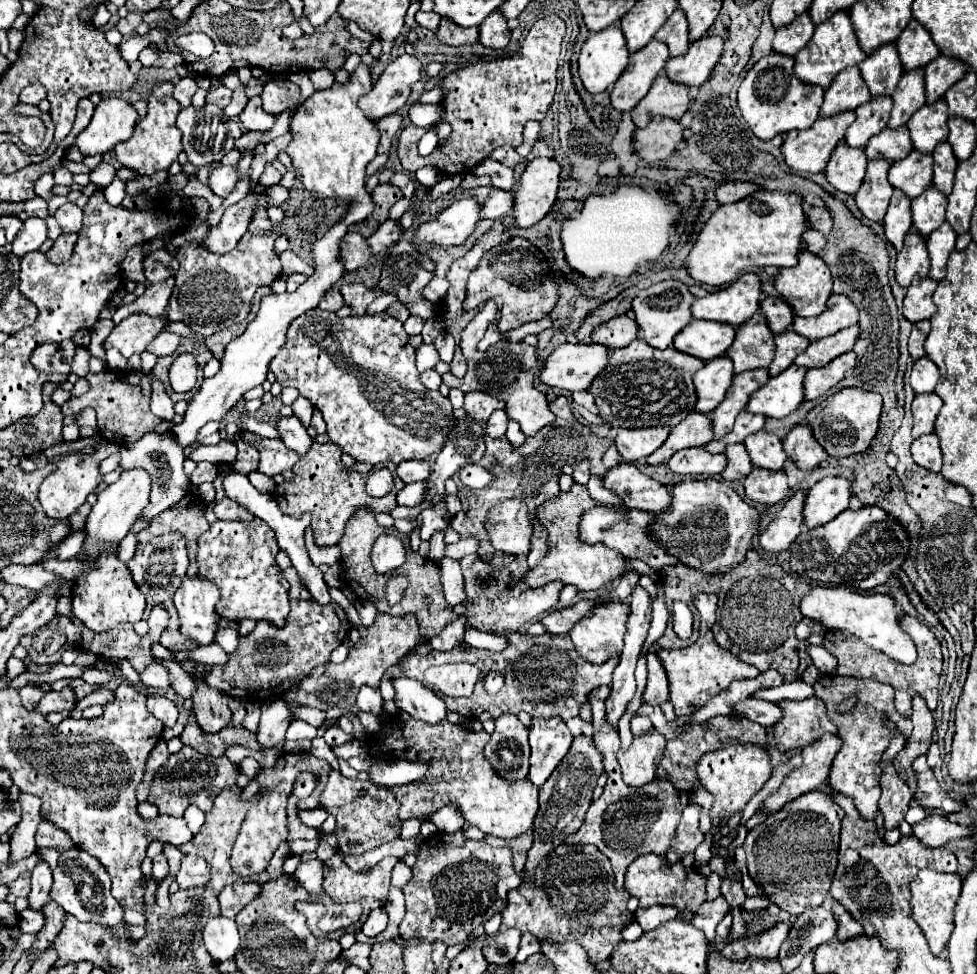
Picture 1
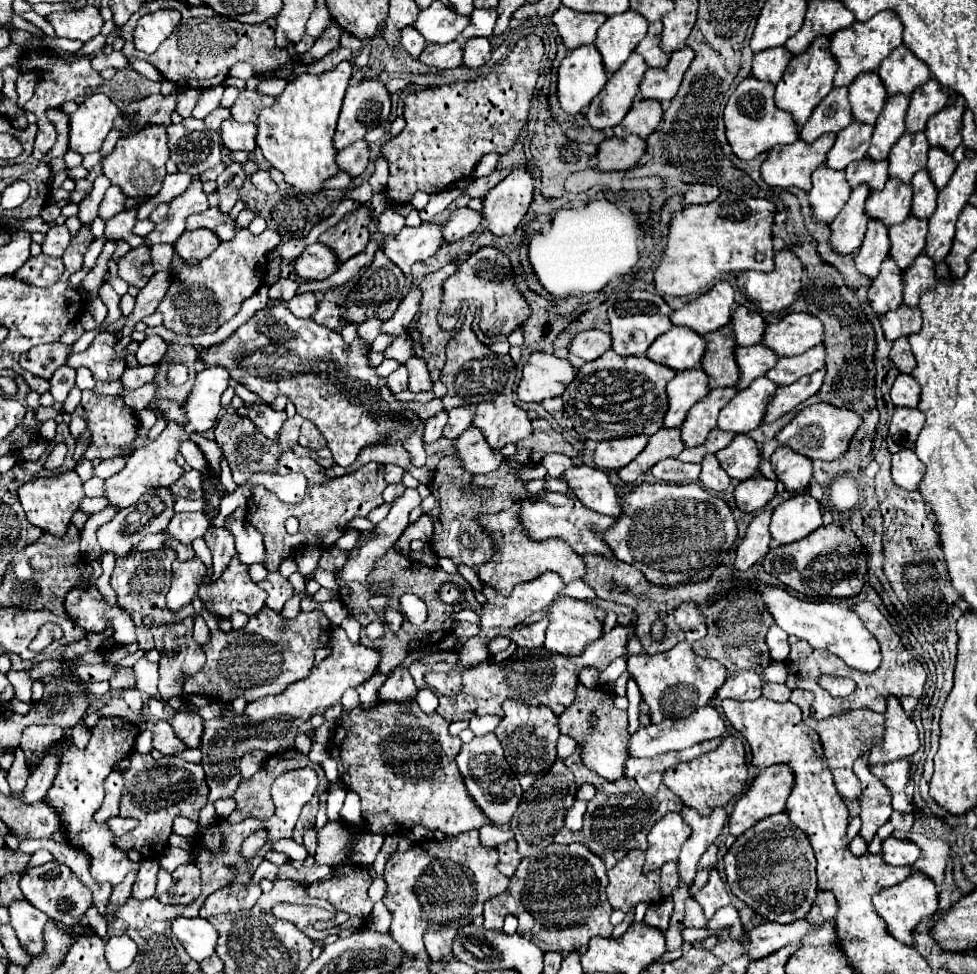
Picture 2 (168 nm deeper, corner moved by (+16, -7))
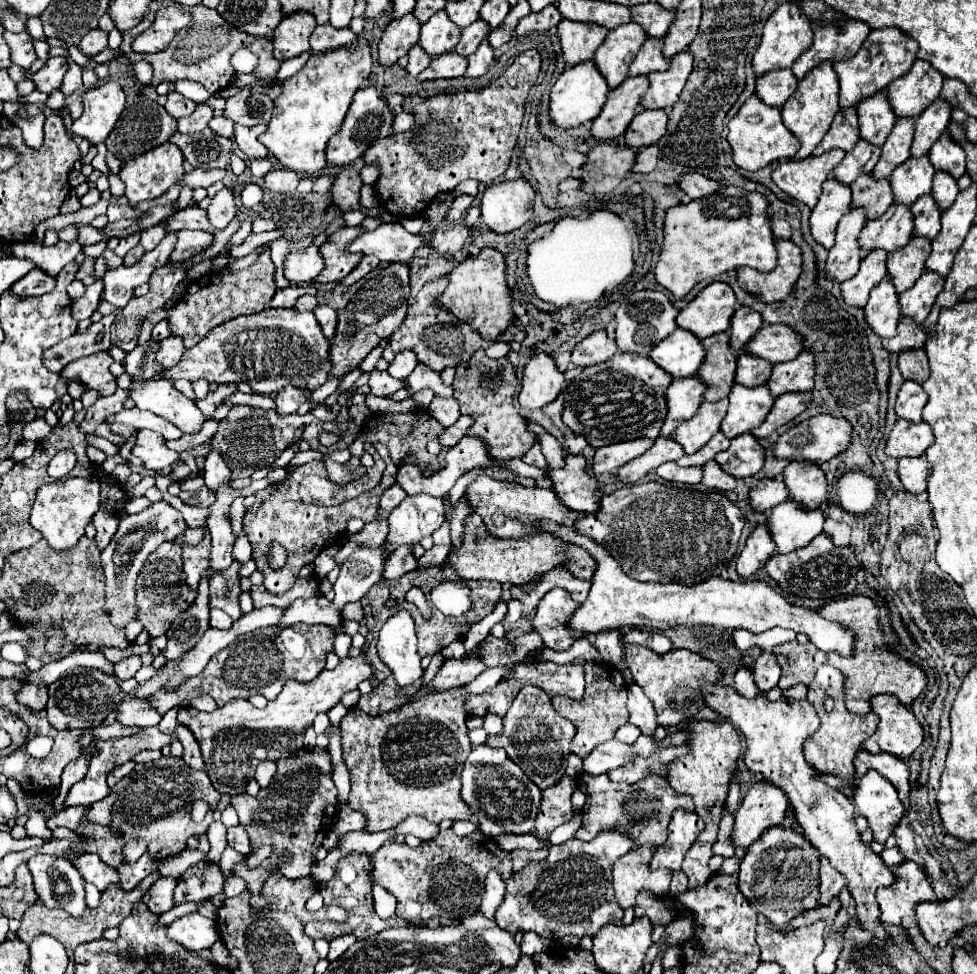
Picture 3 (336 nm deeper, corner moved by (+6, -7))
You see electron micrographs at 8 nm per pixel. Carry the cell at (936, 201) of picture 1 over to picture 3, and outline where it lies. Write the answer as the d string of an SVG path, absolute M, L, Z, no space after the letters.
M914 236L914 238L910 238L910 242L904 248L900 248L888 256L888 260L886 260L888 276L898 294L912 288L914 282L922 276L928 254L930 254L930 242L926 238Z

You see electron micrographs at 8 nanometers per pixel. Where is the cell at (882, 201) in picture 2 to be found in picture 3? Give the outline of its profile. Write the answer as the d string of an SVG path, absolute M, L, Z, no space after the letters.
M892 204L886 214L864 224L858 236L858 244L864 254L872 250L896 252L898 248L904 248L906 242L912 238L912 228L914 222L910 208L902 204Z

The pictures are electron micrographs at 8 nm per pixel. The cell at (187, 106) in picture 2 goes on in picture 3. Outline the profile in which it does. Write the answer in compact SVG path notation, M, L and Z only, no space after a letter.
M170 92L164 108L166 108L166 112L168 112L170 116L174 116L174 118L182 118L182 116L192 114L194 108L196 108L196 104L194 104L192 100L184 98L184 96L178 94L178 92Z

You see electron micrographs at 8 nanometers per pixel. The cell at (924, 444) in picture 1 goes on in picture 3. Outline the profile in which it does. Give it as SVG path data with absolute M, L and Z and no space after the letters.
M924 456L898 460L898 476L902 480L904 490L910 494L920 494L926 490L930 470L932 470L932 466Z

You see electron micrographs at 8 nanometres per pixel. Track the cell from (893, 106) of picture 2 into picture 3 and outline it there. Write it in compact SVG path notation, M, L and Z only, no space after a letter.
M896 120L886 144L882 146L882 156L876 164L876 168L872 170L874 178L878 178L878 180L890 178L894 168L898 168L900 164L906 162L906 158L910 158L914 124L916 124L916 120Z

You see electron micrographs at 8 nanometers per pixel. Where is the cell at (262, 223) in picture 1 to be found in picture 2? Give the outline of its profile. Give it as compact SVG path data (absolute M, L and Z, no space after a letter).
M208 208L206 212L188 216L186 230L198 230L198 228L208 228L216 232L220 240L232 240L232 236L238 232L236 220L230 214L220 212L220 208Z

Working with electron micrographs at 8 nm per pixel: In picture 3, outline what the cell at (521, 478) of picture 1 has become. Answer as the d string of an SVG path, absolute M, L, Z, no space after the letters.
M462 498L460 504L452 510L448 504L446 506L446 518L450 520L450 534L452 534L452 544L458 546L462 542L462 532L464 532L464 520L466 516L472 514L472 508L466 504L466 500Z

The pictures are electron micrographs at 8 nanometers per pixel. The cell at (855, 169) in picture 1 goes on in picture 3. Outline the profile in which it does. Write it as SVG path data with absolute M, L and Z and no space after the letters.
M834 178L826 180L822 186L820 200L810 216L812 236L826 250L834 246L836 226L846 212L850 212L850 188L836 182Z

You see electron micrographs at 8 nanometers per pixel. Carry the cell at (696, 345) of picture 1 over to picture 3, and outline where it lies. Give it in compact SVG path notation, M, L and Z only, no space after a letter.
M676 328L666 340L660 340L654 346L650 358L672 378L688 378L694 376L694 372L702 364L704 348L694 334Z

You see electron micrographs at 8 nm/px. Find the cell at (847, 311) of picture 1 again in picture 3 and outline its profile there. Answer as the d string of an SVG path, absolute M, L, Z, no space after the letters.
M784 324L762 326L758 336L746 344L744 352L768 360L770 364L788 362L802 352L802 338Z

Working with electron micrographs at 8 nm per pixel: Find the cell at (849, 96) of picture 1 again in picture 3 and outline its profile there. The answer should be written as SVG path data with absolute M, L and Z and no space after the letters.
M846 108L840 110L828 130L828 134L824 136L824 140L818 144L818 148L814 150L814 156L820 156L832 148L840 148L844 152L852 150L854 144L860 140L858 136L858 116L856 116L856 108Z

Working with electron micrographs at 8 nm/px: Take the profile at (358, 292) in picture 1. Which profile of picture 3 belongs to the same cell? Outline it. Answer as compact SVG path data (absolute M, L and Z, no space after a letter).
M318 306L314 310L314 316L316 316L316 320L318 320L318 324L320 324L322 332L324 332L324 336L328 340L334 338L334 328L336 328L336 318L338 318L336 310L330 308L330 306Z

